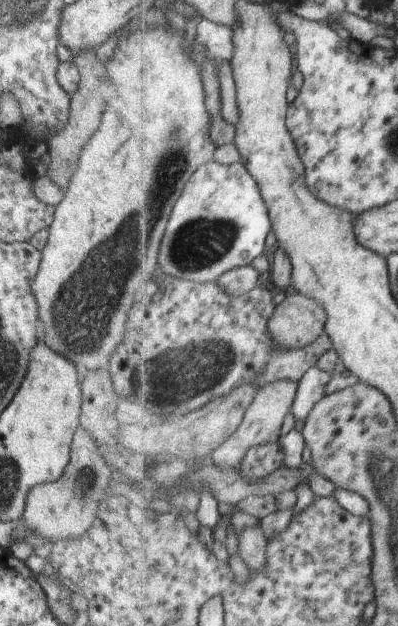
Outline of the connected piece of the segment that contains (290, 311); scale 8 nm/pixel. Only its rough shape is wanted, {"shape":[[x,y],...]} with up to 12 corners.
{"shape":[[297,293],[269,321],[273,341],[299,350],[325,331],[321,302]]}

